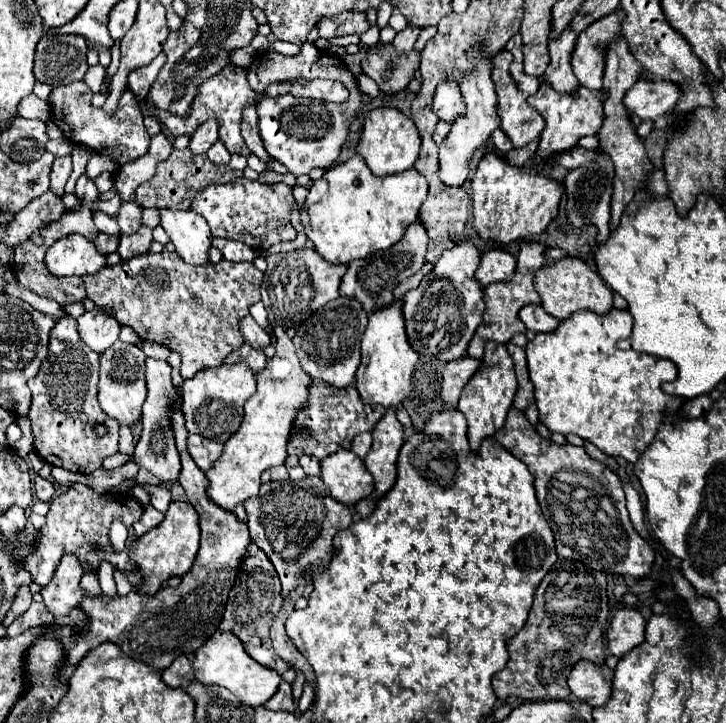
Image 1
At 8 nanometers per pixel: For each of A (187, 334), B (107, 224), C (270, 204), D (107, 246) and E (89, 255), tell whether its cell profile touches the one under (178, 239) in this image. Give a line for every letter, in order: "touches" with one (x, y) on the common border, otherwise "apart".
A: touches (187, 262)
B: apart
C: touches (204, 220)
D: apart
E: apart

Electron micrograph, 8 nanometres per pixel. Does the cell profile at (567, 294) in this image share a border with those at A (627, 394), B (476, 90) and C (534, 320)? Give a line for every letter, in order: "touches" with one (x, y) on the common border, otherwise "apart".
A: touches (589, 311)
B: apart
C: touches (549, 313)

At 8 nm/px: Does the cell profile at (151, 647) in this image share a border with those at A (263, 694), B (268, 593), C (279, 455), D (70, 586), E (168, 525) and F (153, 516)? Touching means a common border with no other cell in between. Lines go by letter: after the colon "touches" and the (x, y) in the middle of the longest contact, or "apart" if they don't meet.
A: touches (206, 641)
B: touches (232, 585)
C: touches (210, 497)
D: touches (73, 626)
E: touches (200, 537)
F: apart

